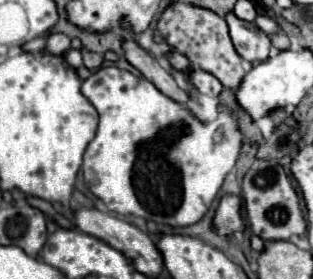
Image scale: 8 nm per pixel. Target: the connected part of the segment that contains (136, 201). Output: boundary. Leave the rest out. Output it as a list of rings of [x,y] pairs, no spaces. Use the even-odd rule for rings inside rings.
[[[116,66],[100,68],[90,78],[86,78],[82,82],[82,94],[94,104],[100,114],[96,136],[88,144],[82,164],[84,182],[90,192],[98,196],[108,206],[108,210],[122,216],[136,214],[144,220],[154,220],[170,226],[188,226],[198,222],[210,208],[226,174],[238,160],[242,134],[234,112],[228,106],[218,104],[218,118],[204,122],[196,118],[186,106],[162,94],[146,78],[138,78],[128,70],[120,70]],[[218,126],[226,128],[226,140],[222,144],[214,142],[214,132]]]

